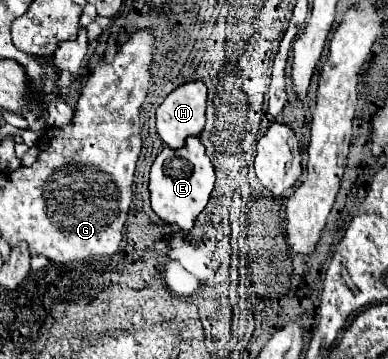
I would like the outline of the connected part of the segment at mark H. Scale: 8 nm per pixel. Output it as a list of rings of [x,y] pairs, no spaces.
[[[201,81],[173,89],[157,107],[157,133],[171,149],[183,147],[189,135],[199,135],[205,127],[207,87]]]

